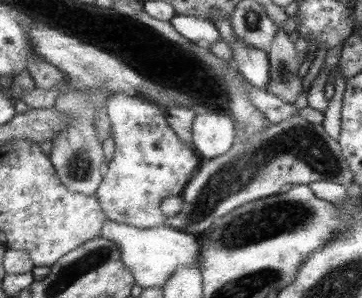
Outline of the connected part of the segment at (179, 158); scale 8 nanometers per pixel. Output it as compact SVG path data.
M112 93L106 110L113 124L115 151L109 173L95 194L100 199L105 218L135 227L164 225L169 217L161 209L162 201L186 192L200 156L192 147L186 146L169 125L165 109L148 99Z

